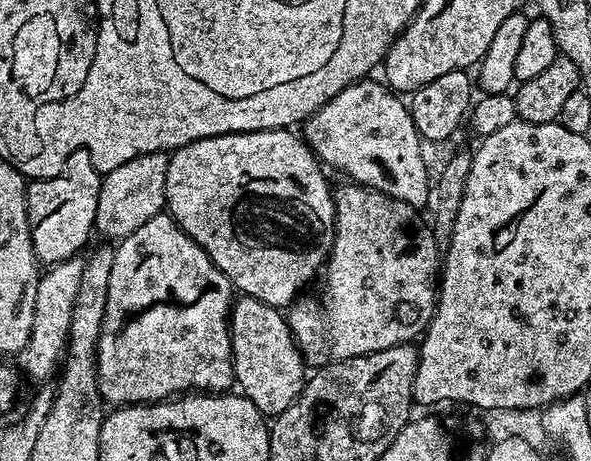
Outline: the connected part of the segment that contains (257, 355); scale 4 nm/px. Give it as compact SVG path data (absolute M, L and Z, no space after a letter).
M240 296L230 311L230 333L234 378L244 385L243 397L253 402L265 416L282 413L299 397L306 381L304 358L296 347L297 339L293 337L285 315L257 299Z

